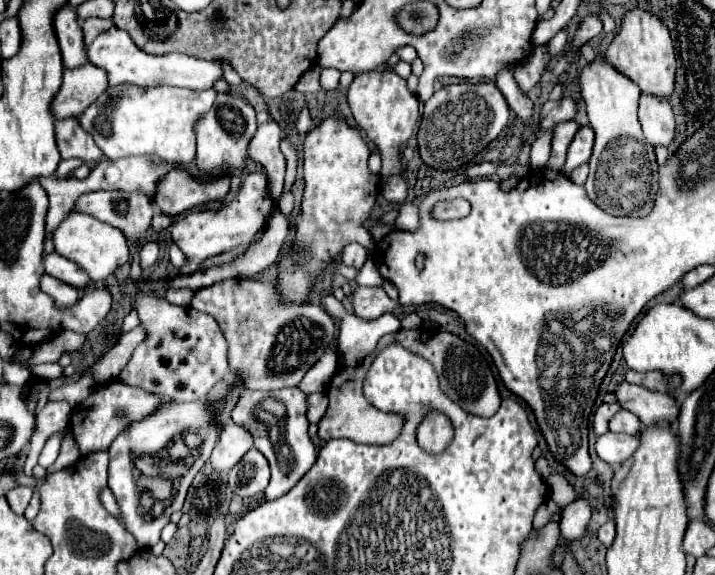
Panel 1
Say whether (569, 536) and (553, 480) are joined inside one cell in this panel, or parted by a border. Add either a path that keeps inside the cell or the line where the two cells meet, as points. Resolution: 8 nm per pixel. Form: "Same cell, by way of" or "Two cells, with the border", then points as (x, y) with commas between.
Two cells, with the border (562, 509), (570, 505), (570, 503), (577, 501), (581, 497)

